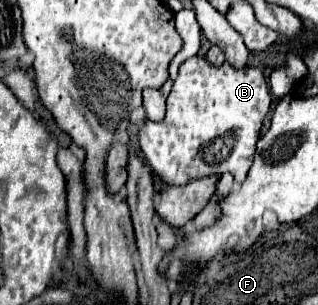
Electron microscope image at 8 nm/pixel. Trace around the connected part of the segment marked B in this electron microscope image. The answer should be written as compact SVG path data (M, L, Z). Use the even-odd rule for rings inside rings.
M192 57L180 65L178 77L172 85L172 91L166 101L166 117L160 123L146 121L140 127L140 149L144 153L146 165L160 177L164 185L186 185L192 179L210 177L218 173L230 171L236 179L236 183L242 183L252 167L256 143L260 139L260 131L264 125L264 117L270 111L272 95L266 85L266 79L260 69L248 67L248 69L234 69L230 63L224 63L220 67L214 67L210 63L204 63L202 57ZM226 137L234 137L232 151L226 159Z

